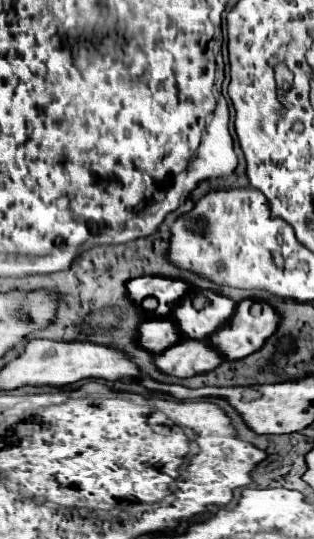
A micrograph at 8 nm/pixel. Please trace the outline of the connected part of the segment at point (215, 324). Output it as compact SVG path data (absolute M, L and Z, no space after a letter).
M203 289L187 293L179 307L175 307L173 319L183 335L191 339L205 339L219 331L223 323L231 319L231 313L235 313L233 299L211 289Z

